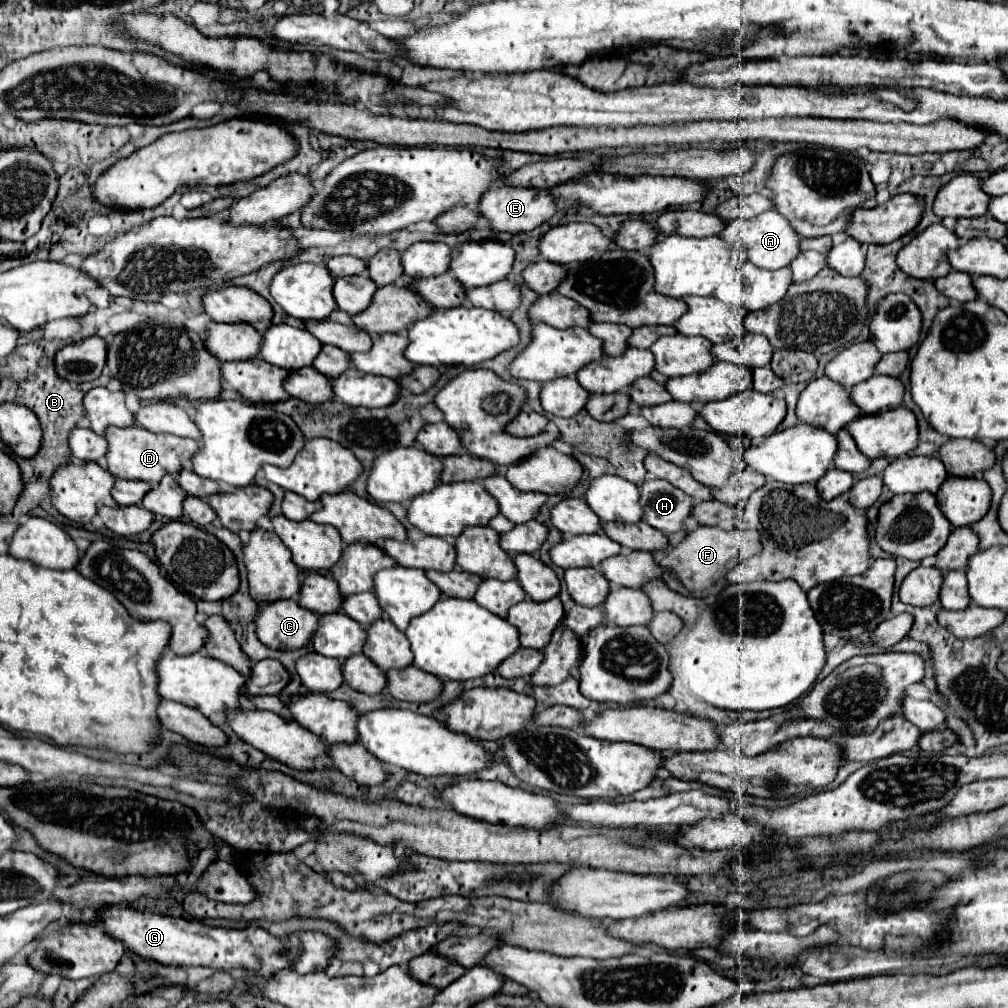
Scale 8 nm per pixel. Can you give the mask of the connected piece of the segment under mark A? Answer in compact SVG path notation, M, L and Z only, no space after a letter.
M768 210L752 220L732 220L728 222L728 228L720 232L720 238L730 242L734 248L744 246L748 260L766 270L790 266L790 262L800 254L800 236L794 232L790 222L778 210Z

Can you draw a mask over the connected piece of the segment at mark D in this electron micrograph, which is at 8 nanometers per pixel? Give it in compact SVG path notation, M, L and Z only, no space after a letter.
M132 426L132 428L108 428L106 432L108 440L108 452L106 452L106 464L110 474L116 478L126 480L144 480L158 484L162 476L172 474L176 476L182 470L182 462L190 460L198 452L198 442L190 438L178 438L168 434L154 434L144 428Z

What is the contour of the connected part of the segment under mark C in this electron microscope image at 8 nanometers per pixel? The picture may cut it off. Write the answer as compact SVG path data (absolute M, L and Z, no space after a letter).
M278 600L258 612L256 634L266 646L270 646L274 650L298 650L298 648L304 648L310 644L314 630L318 628L318 620L320 620L320 616L316 612L302 608L296 600Z

